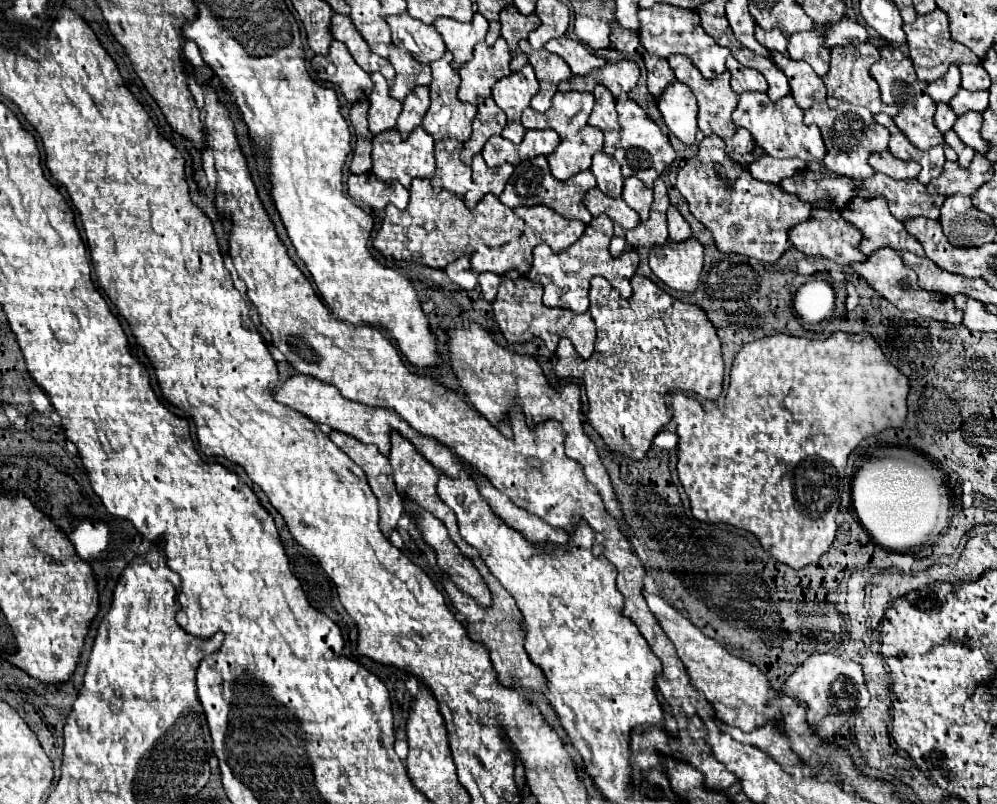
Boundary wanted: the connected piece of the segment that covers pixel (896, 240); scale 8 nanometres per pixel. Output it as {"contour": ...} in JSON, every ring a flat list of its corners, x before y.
{"contour":[[855,198,855,202,849,204,847,210,841,212,843,218,847,218,857,230,863,232,863,240,859,244,863,254,873,254,873,250,889,246,897,252,913,252,917,256,925,256,921,250,921,242,913,238,903,222,895,220,887,208,885,198,873,198,873,200,863,200]]}

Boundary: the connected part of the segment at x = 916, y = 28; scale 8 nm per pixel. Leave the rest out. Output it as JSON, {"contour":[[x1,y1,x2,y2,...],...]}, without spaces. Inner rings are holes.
{"contour":[[939,8,925,14,925,16,917,16,917,20,913,24,903,24,903,30,907,36,907,42,905,42,907,52,913,60,915,70,917,70,917,78,921,78,925,82,933,82,935,78,941,78,947,72,951,62,955,62,955,64,981,64,981,60,969,48,951,40,947,14,941,14]]}

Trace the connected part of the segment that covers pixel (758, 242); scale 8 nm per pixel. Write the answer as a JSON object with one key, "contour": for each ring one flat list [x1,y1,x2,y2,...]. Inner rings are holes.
{"contour":[[715,134,705,136,699,142,699,150,695,158,681,168,681,172,677,174,677,190,687,200,691,214,713,234,717,250,725,254,745,254,761,262,775,262,789,248,793,248,793,244,789,242,789,230,797,226,799,222,805,222,811,218,811,206,807,202,801,202,797,196,787,194,785,190,773,184,755,180,737,162,731,162,729,156,725,154,725,142]]}

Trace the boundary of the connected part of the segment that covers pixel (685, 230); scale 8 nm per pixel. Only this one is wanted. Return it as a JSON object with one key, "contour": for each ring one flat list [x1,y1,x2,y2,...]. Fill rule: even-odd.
{"contour":[[669,206,669,210,667,210,667,224,669,224,669,240,683,242,683,240,691,238,691,228,675,206]]}

